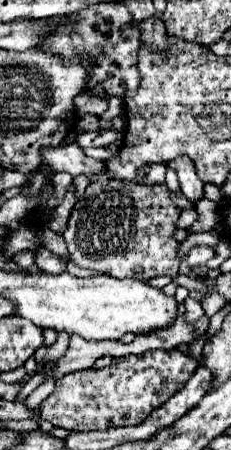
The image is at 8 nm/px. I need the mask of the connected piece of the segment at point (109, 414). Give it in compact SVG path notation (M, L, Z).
M177 349L113 359L105 369L85 369L61 377L55 391L41 403L39 415L57 427L73 431L137 425L157 409L157 405L163 405L169 395L179 391L195 369L197 363Z

